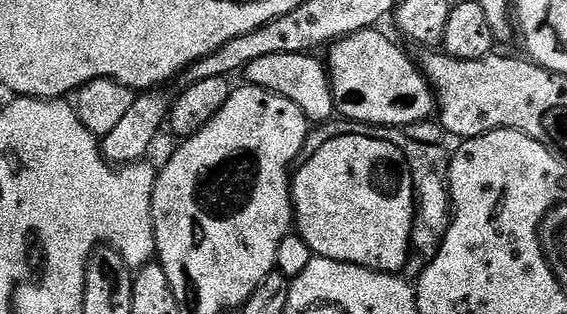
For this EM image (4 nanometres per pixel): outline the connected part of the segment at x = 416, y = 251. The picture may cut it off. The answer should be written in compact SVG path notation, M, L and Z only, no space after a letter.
M330 119L324 123L317 123L310 128L307 139L301 148L301 157L307 158L315 155L323 143L327 143L336 137L343 135L363 135L390 141L399 151L403 151L403 159L409 168L409 174L413 180L413 196L415 198L415 212L413 215L413 230L411 231L411 243L409 244L409 258L403 270L404 276L416 279L423 275L423 271L435 259L439 247L449 230L451 220L451 202L449 199L449 158L448 152L439 145L428 147L419 143L411 143L407 139L404 128L390 127L388 125L368 125L362 121L347 121L344 119Z

